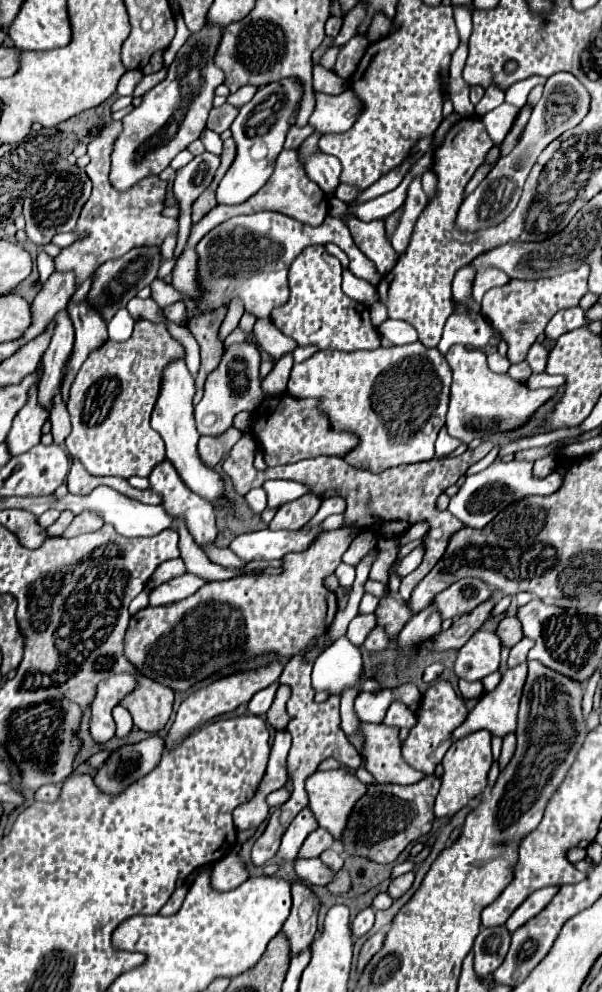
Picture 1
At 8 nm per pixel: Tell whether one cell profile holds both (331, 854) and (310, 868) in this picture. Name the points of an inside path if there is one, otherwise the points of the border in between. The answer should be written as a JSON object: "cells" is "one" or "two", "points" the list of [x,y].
{"cells":"two","points":[[319,858],[327,867],[329,867],[329,869],[332,869],[335,874]]}

